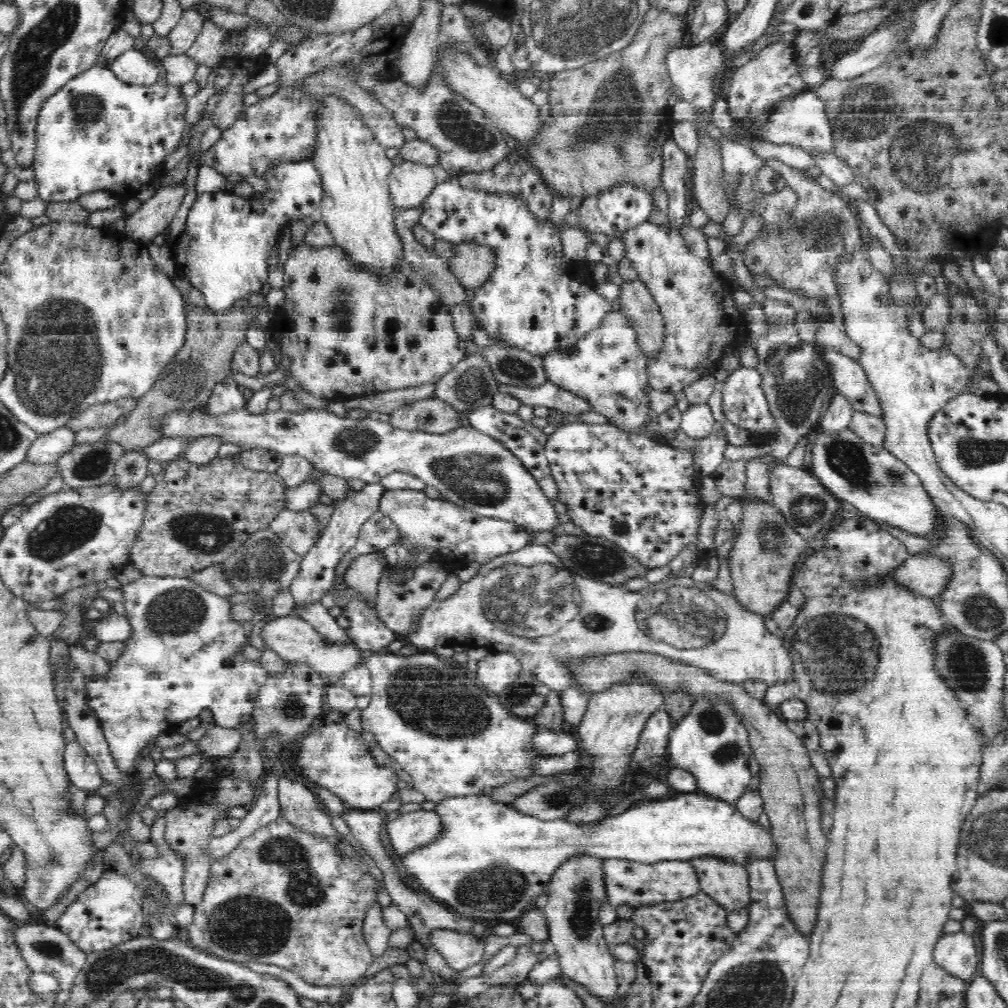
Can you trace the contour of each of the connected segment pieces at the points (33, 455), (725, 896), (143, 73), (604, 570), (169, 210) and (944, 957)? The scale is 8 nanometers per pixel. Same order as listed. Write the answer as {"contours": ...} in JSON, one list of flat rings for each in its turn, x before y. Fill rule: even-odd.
{"contours":[[[68,426,41,434,28,449,26,459,34,464,56,462,62,453,68,452,75,445,74,435]],[[714,858,690,859,689,863,694,865,696,874,699,876,700,888,704,894,712,898,717,906,724,907,729,914,746,910,751,904,751,885,747,871,737,864,725,864]],[[141,45,126,50,114,61,109,62,108,67,120,81,130,85,150,85,161,82,155,62,144,54]],[[562,534,546,546,560,558,562,562,561,567,574,574,577,578,583,577,618,587,625,581,636,577,644,577,647,573,646,568,642,567,640,563,637,563,625,552,614,547,612,543,601,538,594,539,592,536,584,536,584,534,581,536]],[[176,184,176,186,160,187,154,195,143,202,136,212,125,219,125,230,122,236,130,236,135,240,150,242,157,234,162,234,166,226,172,222,174,214,178,212,188,184]],[[943,934,936,943,933,961,951,975,969,981,978,970,978,954,972,934]]]}

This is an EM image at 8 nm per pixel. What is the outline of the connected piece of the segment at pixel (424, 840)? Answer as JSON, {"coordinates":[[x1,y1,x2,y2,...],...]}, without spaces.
{"coordinates":[[416,810,384,822,394,853,400,857,428,844,441,832,440,818,433,810]]}

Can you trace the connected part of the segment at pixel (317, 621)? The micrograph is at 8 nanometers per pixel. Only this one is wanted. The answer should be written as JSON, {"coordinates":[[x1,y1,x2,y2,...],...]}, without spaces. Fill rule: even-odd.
{"coordinates":[[322,602,315,603,314,605,307,605,304,608,294,608,292,610,294,617,303,618,306,622,310,623,318,634,322,635,328,643,347,643,352,641,349,638,346,630,342,630,337,623,335,617,328,613,328,609,322,606]]}

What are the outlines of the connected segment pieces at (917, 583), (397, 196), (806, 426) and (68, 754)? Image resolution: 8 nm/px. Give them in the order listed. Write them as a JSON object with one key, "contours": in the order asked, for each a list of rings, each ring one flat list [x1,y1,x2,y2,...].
{"contours":[[[934,555,911,556,896,573,897,582,916,594,937,599,952,580,952,569]],[[402,161,392,167,387,184,394,208,416,208,431,195,438,185,431,166]],[[754,304,742,311,743,318,748,320,746,324,746,341,755,345,758,363,755,369,764,378,765,396,770,405,770,411,774,415,774,424,778,428,776,440,770,448,763,446,734,446,728,443,724,450,724,459,734,461,740,459,750,460,763,454,770,454,782,461,787,457,798,439,810,434,818,427,824,416,827,406,837,388,832,384,831,373,821,357,816,357,812,344,803,342,799,332,793,324,780,327,768,327,763,307]],[[76,740,66,744,63,763,74,786,85,791,96,791,104,784,96,761]]]}

